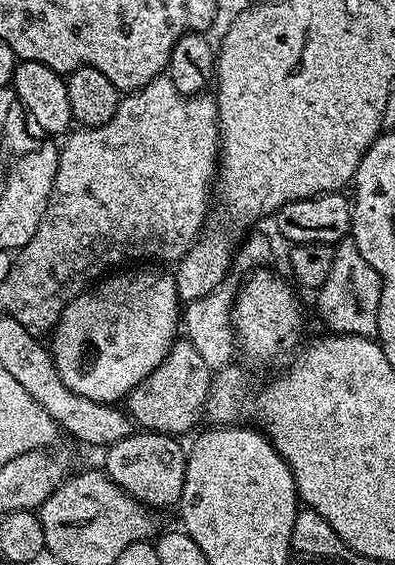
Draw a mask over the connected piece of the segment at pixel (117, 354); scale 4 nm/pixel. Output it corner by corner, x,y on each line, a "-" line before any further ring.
152,266
137,268
140,269
129,276
105,275
95,286
75,296
62,310
60,321
51,333
50,351
58,374
74,394
84,399
111,405
123,401
132,393
134,386
146,378
146,374
160,365
170,346
178,339
182,301
176,292
175,275
171,271
155,272

